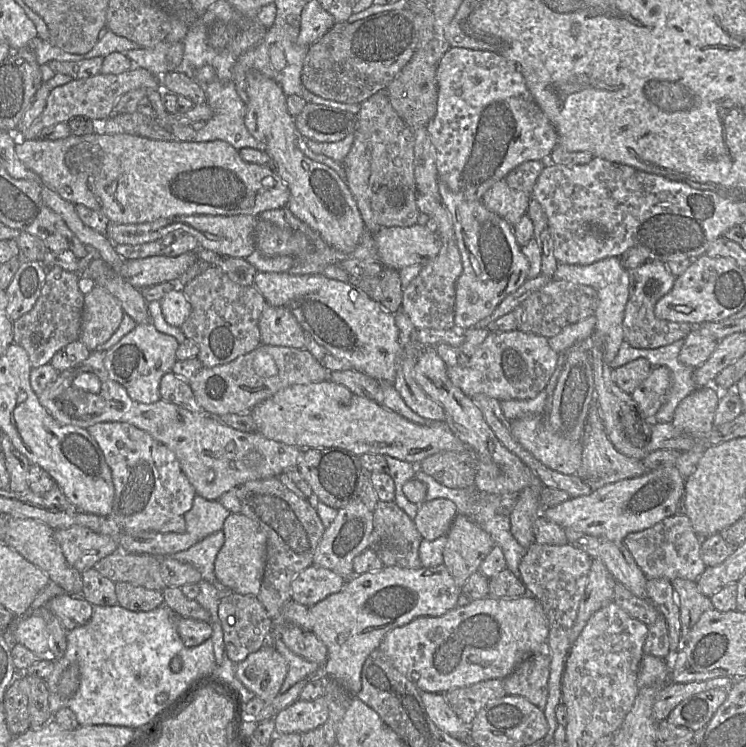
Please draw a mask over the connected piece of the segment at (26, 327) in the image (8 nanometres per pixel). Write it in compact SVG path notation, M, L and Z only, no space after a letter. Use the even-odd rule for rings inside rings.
M58 266L48 268L34 307L13 322L13 341L27 352L32 368L49 364L59 350L79 339L85 296L78 287L79 276Z

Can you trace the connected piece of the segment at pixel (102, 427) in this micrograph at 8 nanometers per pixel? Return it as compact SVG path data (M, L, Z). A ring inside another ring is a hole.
M101 422L87 428L110 467L114 485L112 510L107 516L125 530L157 531L170 520L183 516L193 504L196 491L181 470L175 454L147 432L123 422Z

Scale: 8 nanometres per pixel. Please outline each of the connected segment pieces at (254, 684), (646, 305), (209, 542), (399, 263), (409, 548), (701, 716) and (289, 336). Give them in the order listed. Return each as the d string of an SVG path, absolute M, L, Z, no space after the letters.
M270 641L235 666L236 678L264 702L279 694L287 671L285 658Z
M646 261L642 265L628 271L629 299L625 307L622 323L624 340L635 348L652 349L684 339L694 325L687 322L659 319L654 313L656 303L672 289L676 279L675 275L669 271L666 263Z
M219 530L201 539L187 550L171 555L170 558L193 565L202 575L202 579L213 584L218 591L231 591L217 581L214 572L215 559L223 544L224 532Z
M425 225L381 227L374 235L377 256L385 268L399 270L410 265L423 265L440 251L436 232Z
M378 501L373 511L372 547L383 566L422 567L419 545L423 540L414 520L394 501Z
M711 689L695 694L678 704L666 721L676 726L684 726L693 731L704 728L718 708L726 701L728 690Z
M267 304L259 320L261 344L306 348L306 331L286 307Z

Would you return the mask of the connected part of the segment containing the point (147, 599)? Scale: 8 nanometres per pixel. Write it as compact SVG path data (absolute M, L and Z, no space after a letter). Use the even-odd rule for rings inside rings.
M126 582L115 583L115 591L118 605L131 611L151 611L164 605L164 597L161 591Z

